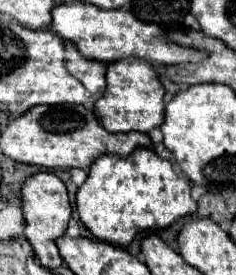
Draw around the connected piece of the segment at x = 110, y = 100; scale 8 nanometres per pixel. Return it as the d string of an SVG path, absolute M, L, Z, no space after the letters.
M122 59L108 65L106 75L108 87L104 97L96 101L94 113L98 113L100 123L110 133L126 133L126 131L140 131L148 133L154 127L160 127L164 121L164 87L148 61L142 59Z

